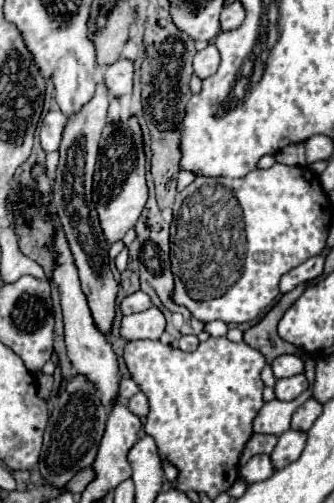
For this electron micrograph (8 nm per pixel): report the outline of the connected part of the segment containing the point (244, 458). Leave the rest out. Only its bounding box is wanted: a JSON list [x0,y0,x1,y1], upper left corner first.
[241,434,277,466]

